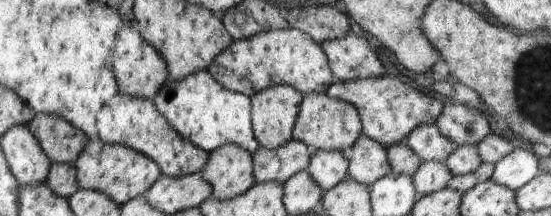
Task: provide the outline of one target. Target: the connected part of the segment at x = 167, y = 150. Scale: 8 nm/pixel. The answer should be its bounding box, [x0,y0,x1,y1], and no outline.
[96,94,209,178]

